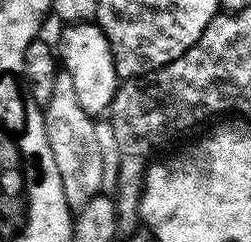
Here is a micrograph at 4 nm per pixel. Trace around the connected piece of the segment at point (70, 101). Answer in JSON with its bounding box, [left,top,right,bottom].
[42,71,106,211]

